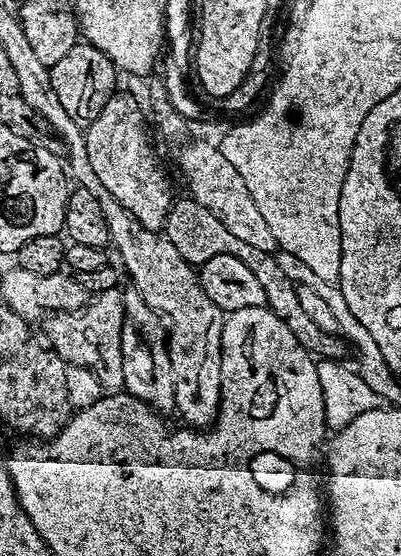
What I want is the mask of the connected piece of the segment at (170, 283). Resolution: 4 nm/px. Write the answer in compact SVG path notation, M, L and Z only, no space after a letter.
M39 67L38 74L20 72L16 76L19 96L36 110L36 114L47 124L60 139L66 143L64 164L68 176L77 187L88 190L92 198L96 198L100 206L100 214L104 214L104 222L108 224L108 234L112 248L118 251L126 272L130 275L133 291L139 292L149 308L153 308L163 317L168 325L168 351L172 366L172 390L174 391L174 412L181 423L191 430L206 430L217 421L218 403L222 400L220 386L220 358L222 357L222 322L224 313L212 302L201 288L199 273L195 265L188 263L168 242L165 235L152 232L140 226L112 194L100 178L92 170L92 162L88 162L88 146L83 125L76 123L60 106L60 98L56 98L56 90L52 90L50 69Z

